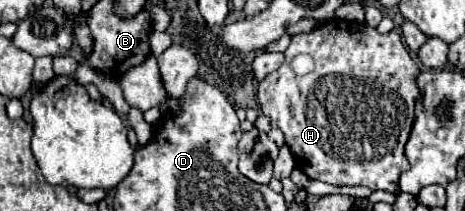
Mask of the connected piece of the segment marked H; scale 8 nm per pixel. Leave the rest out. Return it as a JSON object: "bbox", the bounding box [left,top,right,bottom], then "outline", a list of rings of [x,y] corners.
{"bbox":[257,18,419,194],"outline":[[[333,18],[315,26],[311,32],[291,38],[285,50],[285,64],[259,84],[257,100],[261,114],[285,134],[297,168],[309,178],[333,186],[365,186],[373,192],[385,190],[397,194],[399,174],[409,168],[403,148],[413,124],[413,104],[417,98],[413,78],[417,74],[419,66],[395,30],[379,34],[371,26]]]}

